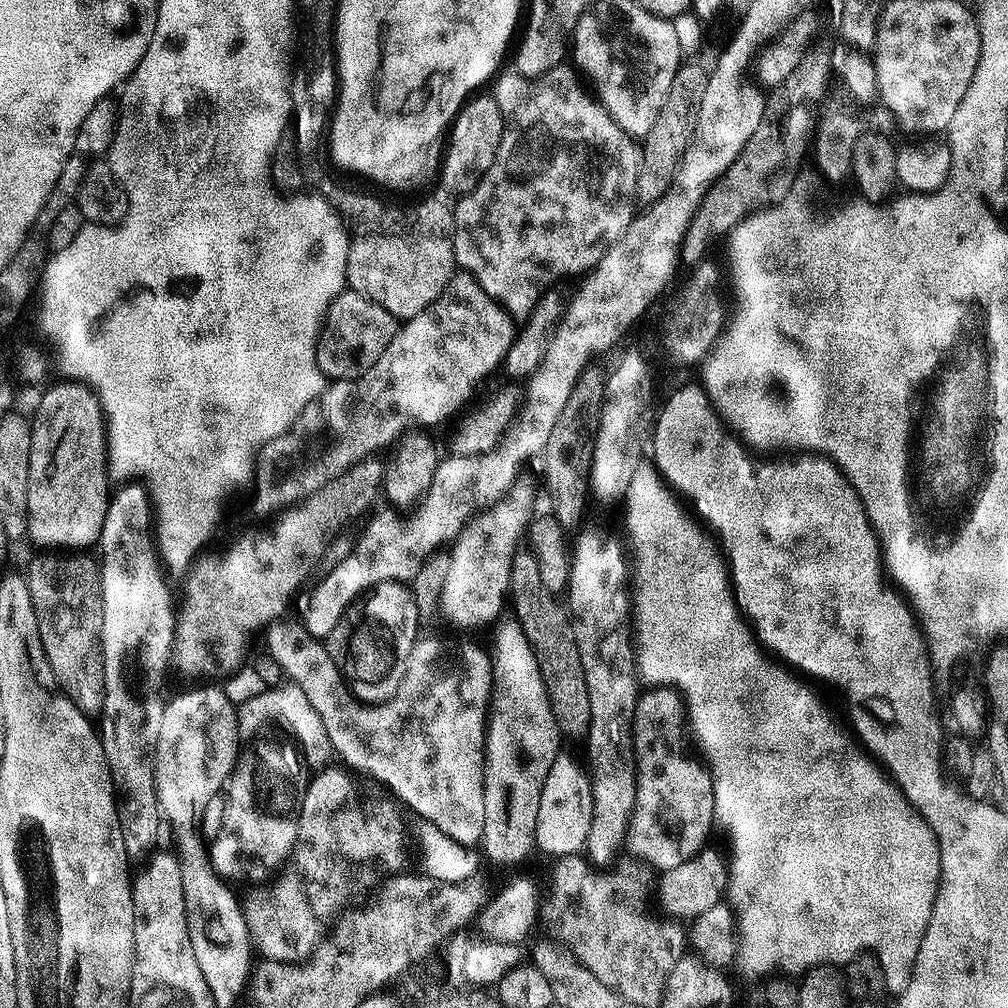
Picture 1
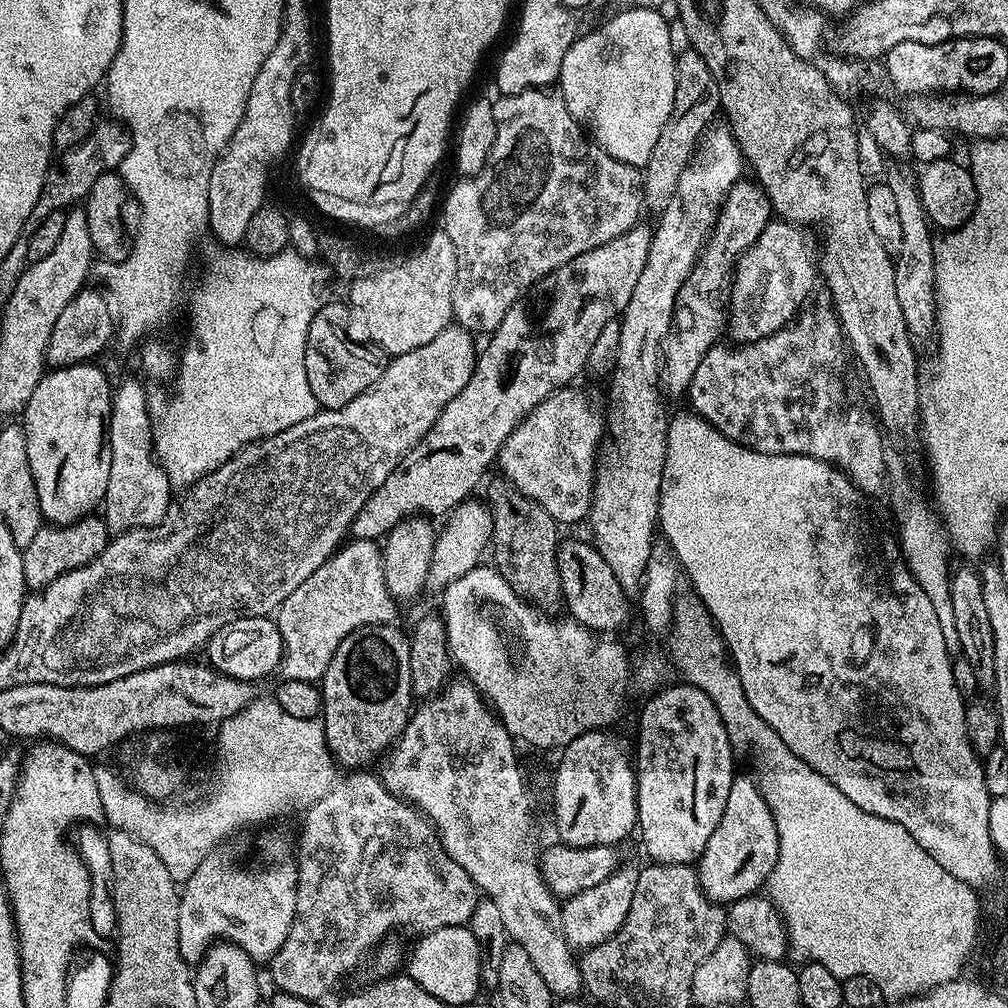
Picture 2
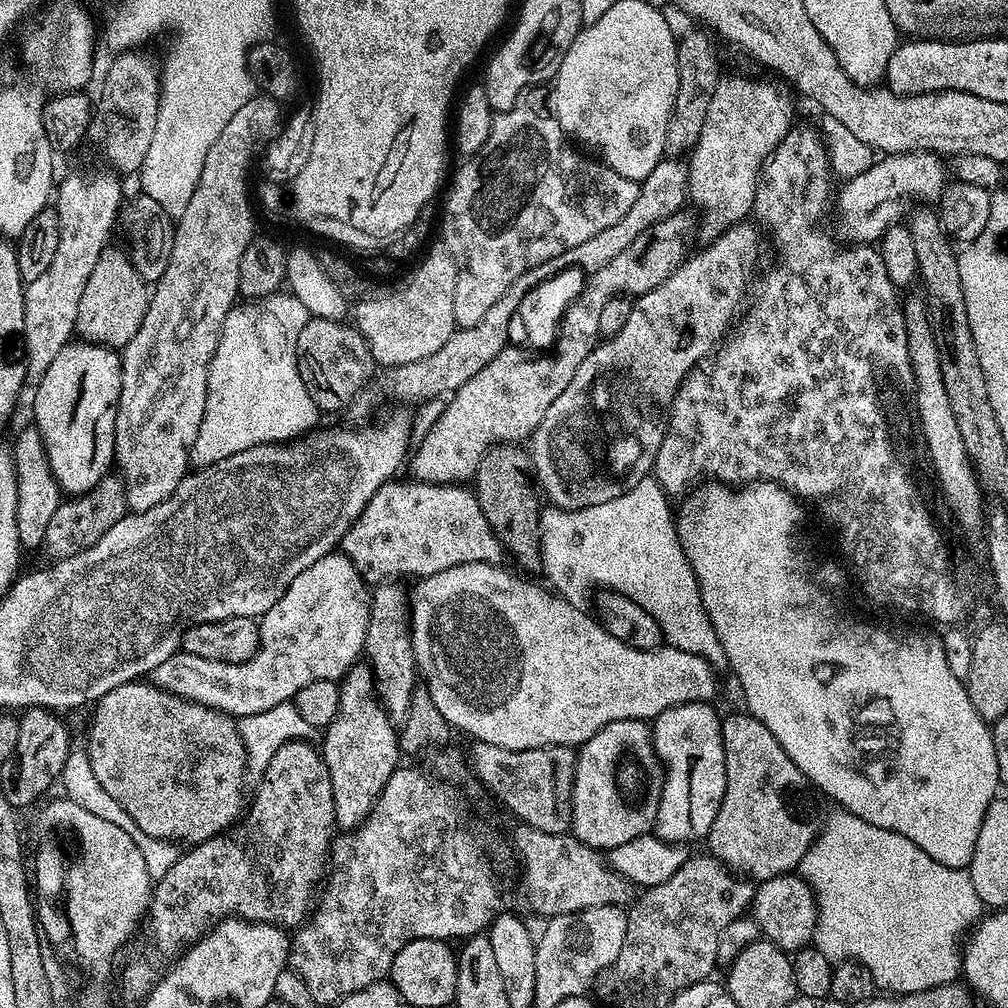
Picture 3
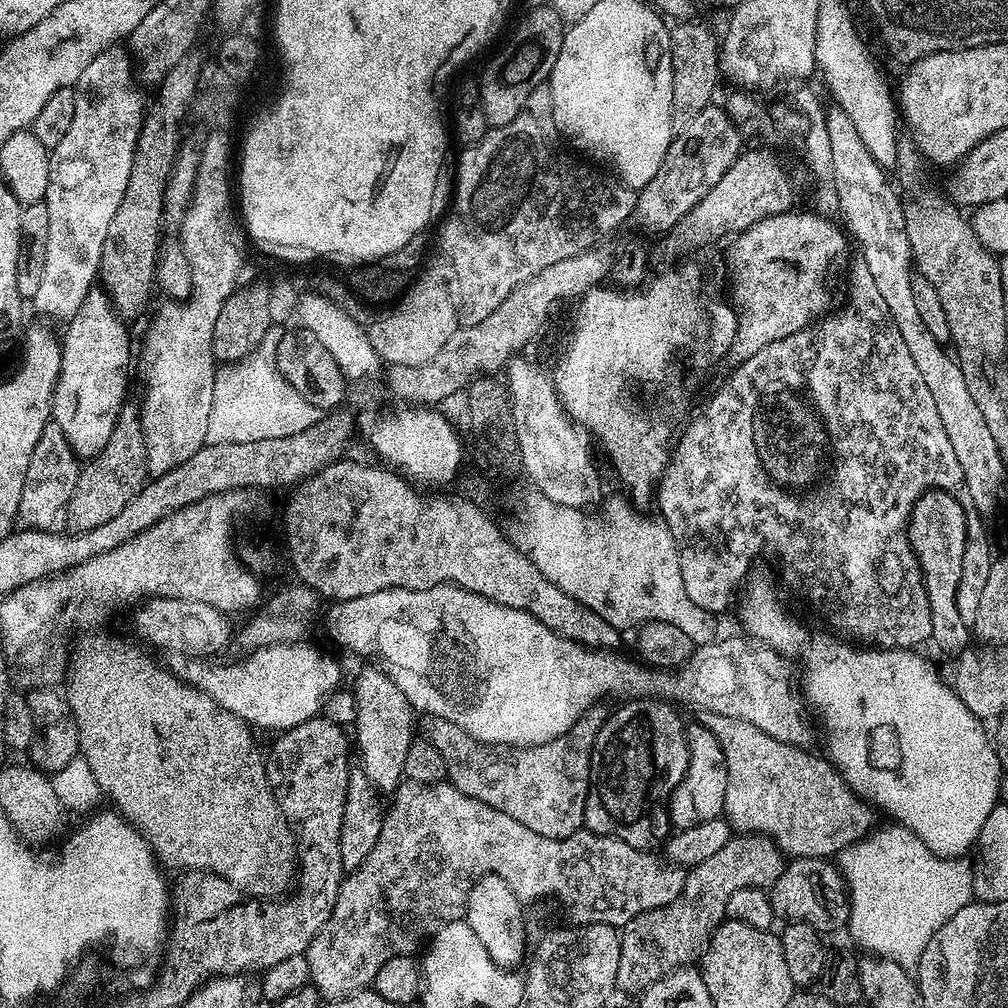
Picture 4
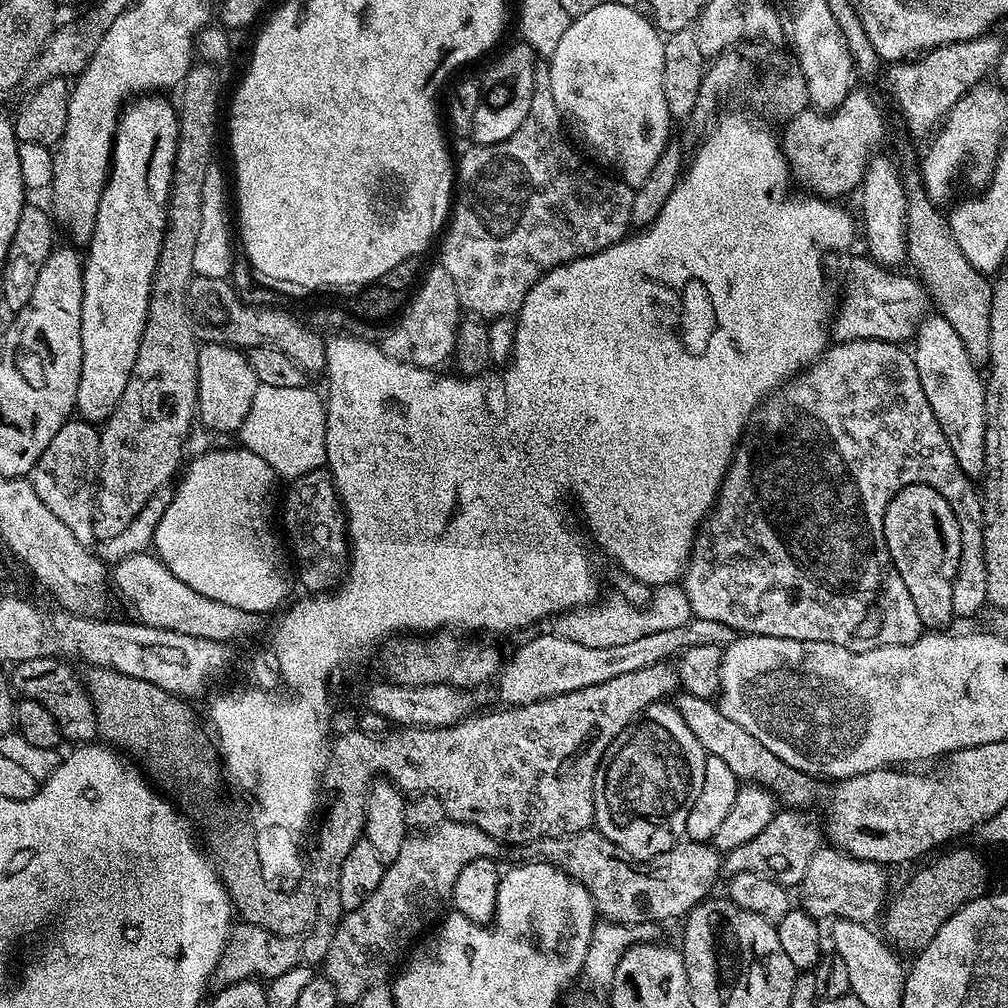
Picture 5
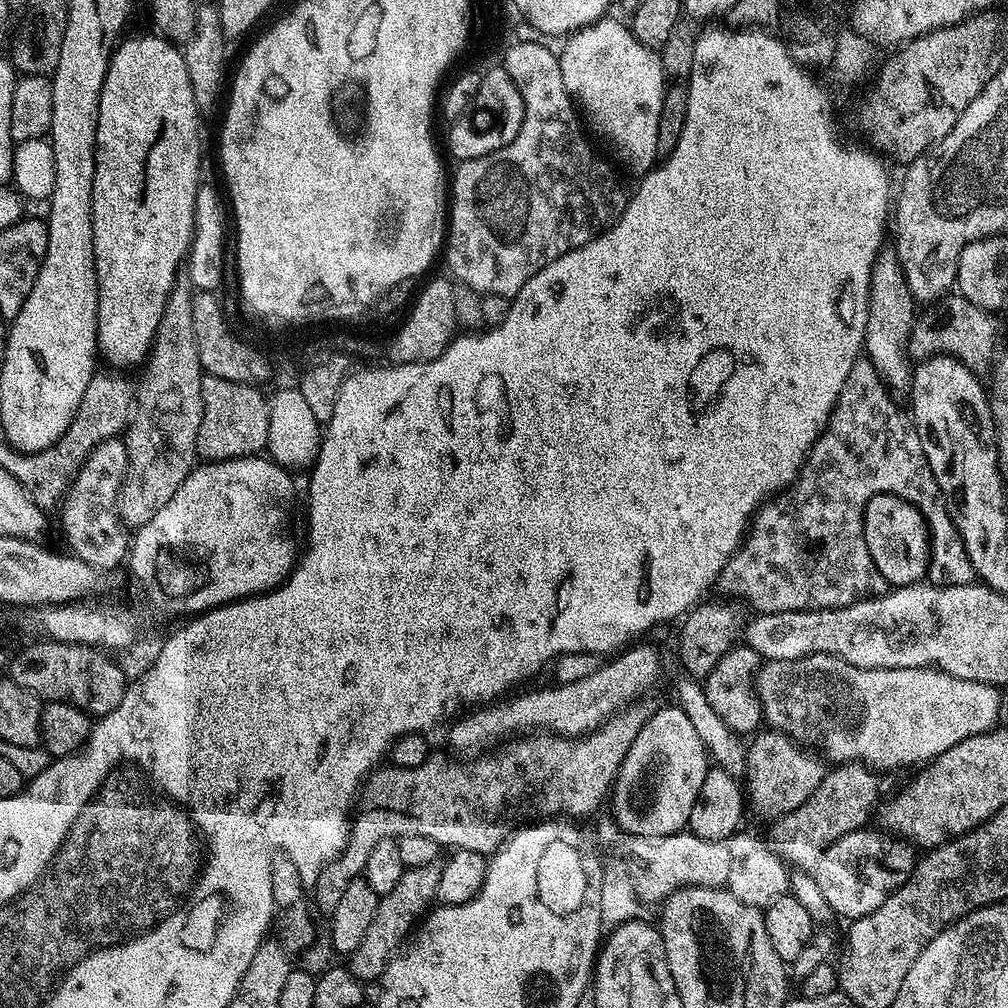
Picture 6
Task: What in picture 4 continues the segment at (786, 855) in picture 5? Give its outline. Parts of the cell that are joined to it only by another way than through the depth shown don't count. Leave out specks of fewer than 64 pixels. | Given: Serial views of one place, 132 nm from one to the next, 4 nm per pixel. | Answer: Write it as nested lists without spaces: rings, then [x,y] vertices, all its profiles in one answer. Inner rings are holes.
[[[755,834],[733,835],[722,850],[687,873],[679,898],[634,918],[623,929],[617,986],[625,994],[643,994],[673,972],[703,961],[712,935],[728,916],[730,896],[743,888],[771,889],[785,867],[786,857],[773,840]]]

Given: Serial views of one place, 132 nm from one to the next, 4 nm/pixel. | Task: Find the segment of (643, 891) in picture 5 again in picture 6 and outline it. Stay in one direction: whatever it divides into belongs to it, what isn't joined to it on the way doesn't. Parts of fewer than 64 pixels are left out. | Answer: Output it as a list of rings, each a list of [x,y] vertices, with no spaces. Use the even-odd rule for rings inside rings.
[[[681,830],[674,834],[666,834],[665,836],[638,836],[635,837],[634,844],[636,844],[636,868],[634,866],[634,879],[636,883],[637,898],[642,900],[645,905],[652,906],[652,904],[656,903],[656,905],[659,905],[661,902],[667,900],[670,894],[674,894],[683,888],[723,888],[727,885],[728,879],[730,878],[730,850],[725,841],[698,838],[693,832]]]

